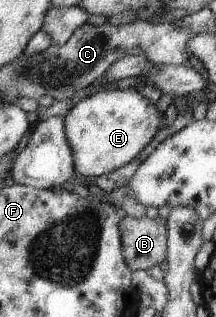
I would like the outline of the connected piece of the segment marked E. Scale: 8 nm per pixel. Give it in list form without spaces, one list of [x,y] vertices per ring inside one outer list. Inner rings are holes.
[[[105,88],[81,99],[63,116],[76,174],[100,179],[125,166],[153,140],[161,129],[163,116],[156,104],[152,104],[135,88]]]

